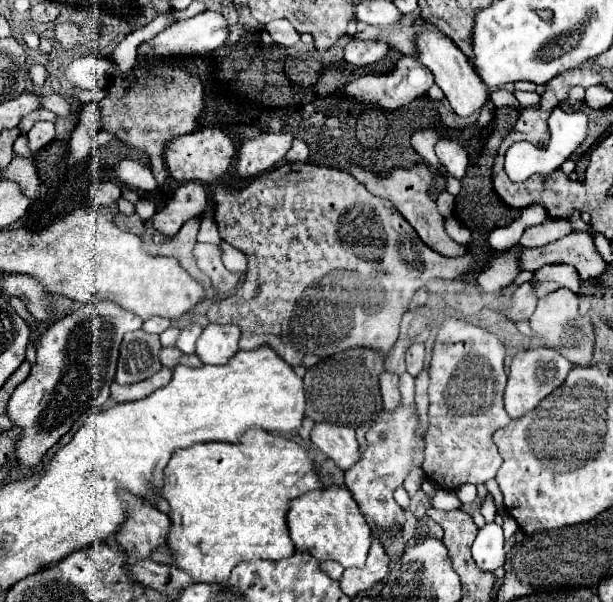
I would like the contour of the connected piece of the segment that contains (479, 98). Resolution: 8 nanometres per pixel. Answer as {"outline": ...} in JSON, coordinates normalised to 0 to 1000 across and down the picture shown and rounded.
{"outline":[[[688,30],[679,33],[679,43],[692,43],[692,50],[685,50],[685,90],[679,90],[679,96],[708,123],[708,136],[721,146],[737,183],[754,196],[770,193],[793,173],[799,159],[796,146],[790,143],[790,136],[783,136],[783,126],[777,123],[777,116],[770,116],[770,106],[763,103],[757,86],[728,56],[718,56],[718,50],[701,40],[705,37],[692,37]]]}

